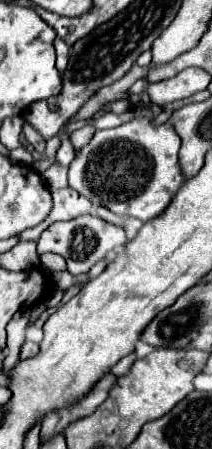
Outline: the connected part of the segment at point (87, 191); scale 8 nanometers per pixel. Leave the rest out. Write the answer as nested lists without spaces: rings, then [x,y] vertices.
[[[137,118],[119,128],[99,130],[93,140],[79,150],[69,166],[69,186],[115,214],[127,214],[143,222],[159,216],[185,182],[179,166],[179,136],[165,122],[153,126],[151,120]]]

